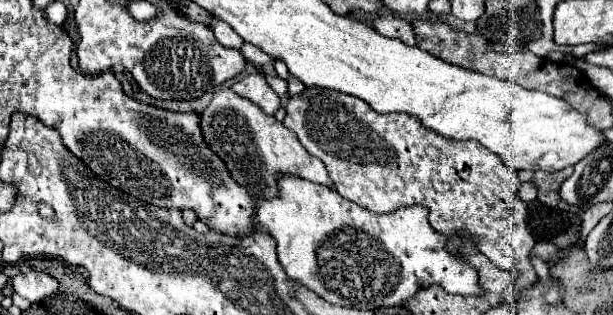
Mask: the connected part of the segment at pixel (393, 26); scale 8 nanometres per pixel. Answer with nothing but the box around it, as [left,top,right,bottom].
[375,16,417,46]

